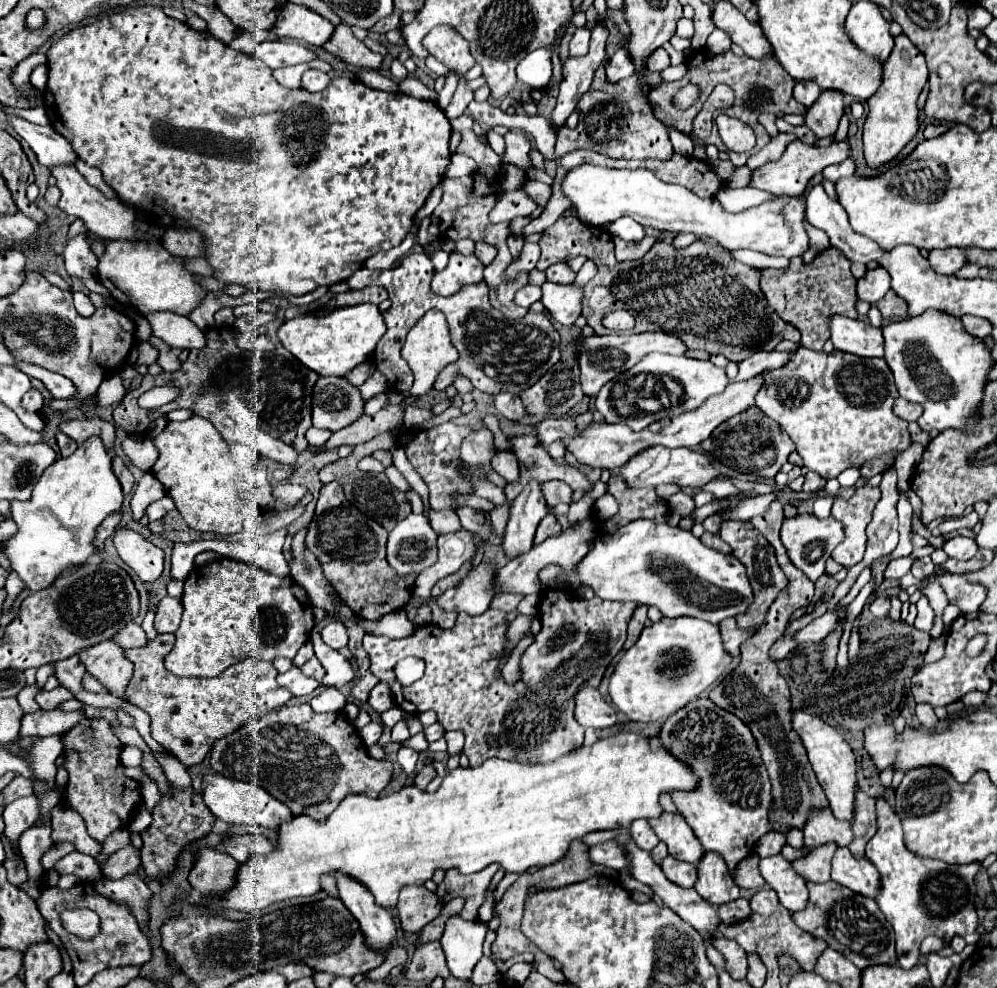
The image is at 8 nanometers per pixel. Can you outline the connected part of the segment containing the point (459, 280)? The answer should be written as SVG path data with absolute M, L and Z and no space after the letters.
M451 252L447 268L435 272L431 280L431 290L439 296L455 294L463 284L473 284L483 280L483 268L485 266L473 254L463 256L459 252Z

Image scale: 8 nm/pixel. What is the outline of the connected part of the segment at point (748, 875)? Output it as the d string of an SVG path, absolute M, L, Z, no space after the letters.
M751 852L749 858L745 858L743 862L739 862L735 866L735 876L733 876L735 884L741 888L753 888L753 890L759 890L761 886L765 886L765 880L759 874L757 864L759 864L759 856L755 852Z

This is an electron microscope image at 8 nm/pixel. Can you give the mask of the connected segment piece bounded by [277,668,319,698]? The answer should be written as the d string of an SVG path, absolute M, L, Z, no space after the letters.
M293 668L291 672L285 672L285 674L279 674L279 686L287 688L295 698L301 698L301 696L307 696L313 688L319 686L317 680L309 678L309 676L303 676L299 668Z

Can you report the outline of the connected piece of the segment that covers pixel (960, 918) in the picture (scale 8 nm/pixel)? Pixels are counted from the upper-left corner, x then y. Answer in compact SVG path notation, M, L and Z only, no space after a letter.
M877 798L877 832L873 838L869 838L865 856L881 874L881 886L875 902L895 930L897 964L901 968L911 968L917 964L919 946L929 934L947 938L947 942L955 934L963 936L967 944L975 944L979 940L979 934L975 934L977 912L973 878L979 872L981 862L955 866L937 858L915 856L915 852L907 850L903 844L901 822L885 798Z

